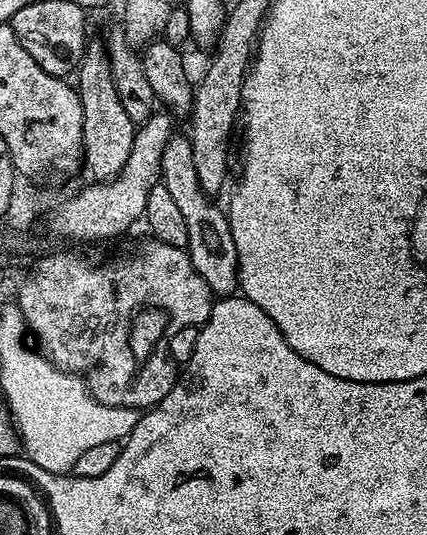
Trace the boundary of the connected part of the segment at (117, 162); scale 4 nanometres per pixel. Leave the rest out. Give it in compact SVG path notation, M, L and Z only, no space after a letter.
M89 39L84 45L84 57L80 59L74 76L74 87L82 102L82 142L84 143L83 167L88 168L93 181L112 181L127 164L138 125L126 114L118 98L111 62L103 39Z

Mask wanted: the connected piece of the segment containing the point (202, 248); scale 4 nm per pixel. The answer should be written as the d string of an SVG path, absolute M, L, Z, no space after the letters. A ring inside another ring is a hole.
M174 134L166 142L162 151L160 180L170 190L175 204L186 218L188 231L188 256L192 260L194 270L210 286L210 290L217 297L233 295L237 291L240 275L238 274L238 254L234 246L232 227L228 225L228 218L223 207L220 208L213 199L202 190L198 182L198 173L194 171L194 154L192 142L187 135Z

